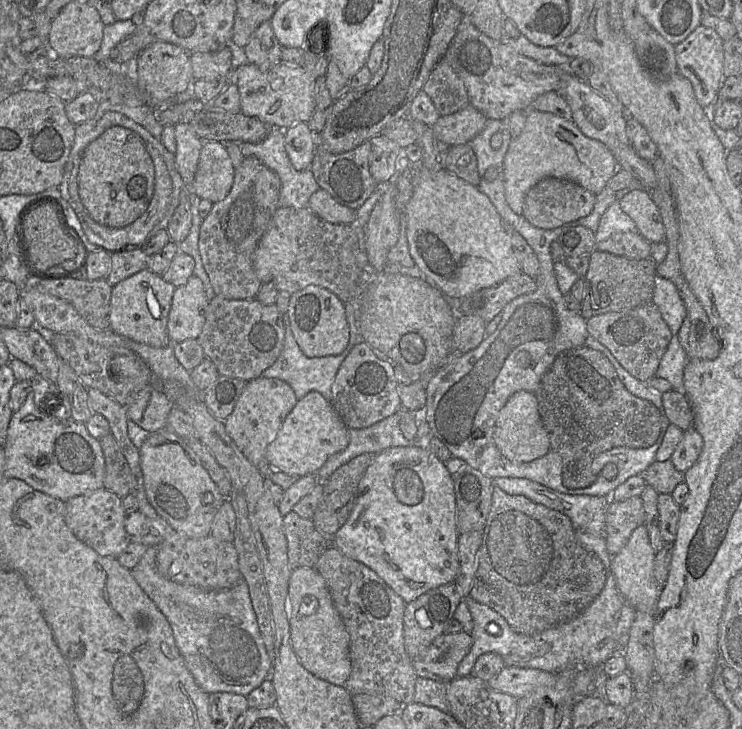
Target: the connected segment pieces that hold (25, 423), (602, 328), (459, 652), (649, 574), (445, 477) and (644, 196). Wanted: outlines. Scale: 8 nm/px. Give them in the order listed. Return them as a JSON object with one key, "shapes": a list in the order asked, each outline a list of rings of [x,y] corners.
{"shapes":[[[[32,391],[27,395],[20,409],[13,413],[3,448],[5,452],[5,475],[8,478],[22,480],[34,490],[63,502],[104,487],[106,469],[100,441],[89,434],[86,424],[82,422],[77,422],[72,418],[57,419],[42,413],[35,405]]],[[[652,302],[623,312],[594,316],[587,320],[586,327],[590,336],[604,345],[628,373],[643,383],[655,376],[672,338],[668,325]]],[[[464,631],[438,636],[413,660],[416,675],[449,684],[457,677],[458,666],[472,643],[472,636]]],[[[641,525],[632,532],[627,544],[612,557],[610,565],[618,591],[625,601],[636,612],[646,612],[654,616],[662,590],[653,575],[655,556],[656,553],[651,546],[648,530],[644,525]]],[[[406,446],[385,449],[374,456],[358,485],[354,508],[345,524],[334,535],[334,546],[345,556],[365,564],[372,569],[404,602],[410,603],[428,590],[454,582],[459,573],[458,536],[456,524],[456,499],[452,475],[445,463],[427,447]]],[[[645,189],[632,190],[618,202],[621,210],[632,219],[644,239],[651,244],[665,242],[665,228],[650,192]]]]}

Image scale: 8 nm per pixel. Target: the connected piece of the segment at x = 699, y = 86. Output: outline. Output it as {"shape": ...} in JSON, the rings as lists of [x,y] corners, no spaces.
{"shape":[[[700,24],[685,40],[674,45],[678,73],[691,82],[696,100],[703,108],[712,108],[724,80],[723,42],[716,31]]]}

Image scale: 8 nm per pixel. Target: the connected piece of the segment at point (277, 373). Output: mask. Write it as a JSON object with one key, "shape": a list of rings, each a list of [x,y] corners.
{"shape":[[[348,302],[344,304],[350,329],[350,338],[347,348],[341,354],[322,357],[307,357],[301,351],[298,343],[294,338],[287,312],[283,315],[283,323],[285,327],[283,349],[277,360],[262,373],[262,376],[266,378],[278,378],[287,382],[294,390],[298,400],[303,398],[307,393],[311,391],[317,391],[321,393],[326,399],[331,401],[332,385],[341,363],[349,354],[354,345],[364,341],[355,320],[356,303]]]}

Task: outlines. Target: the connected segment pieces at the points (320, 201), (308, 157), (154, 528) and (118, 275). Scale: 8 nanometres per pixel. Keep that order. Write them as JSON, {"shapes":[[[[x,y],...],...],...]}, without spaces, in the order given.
{"shapes":[[[[321,188],[311,195],[307,208],[323,220],[333,224],[349,225],[356,220],[356,210],[339,203],[330,193]]],[[[296,123],[285,131],[285,149],[298,171],[310,168],[317,148],[317,135],[308,123]]],[[[139,510],[126,516],[125,529],[131,542],[158,546],[164,538],[164,528]]],[[[142,247],[117,251],[111,254],[111,269],[106,279],[114,286],[149,267],[150,255],[147,255]]]]}

